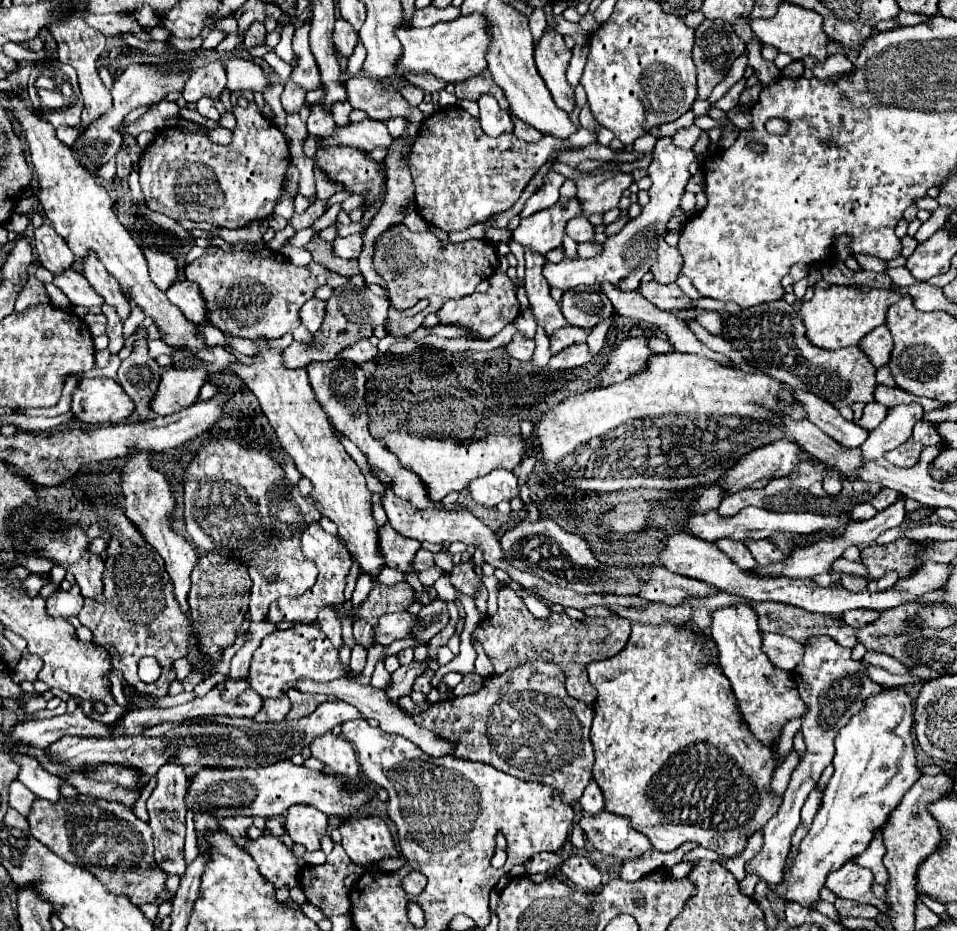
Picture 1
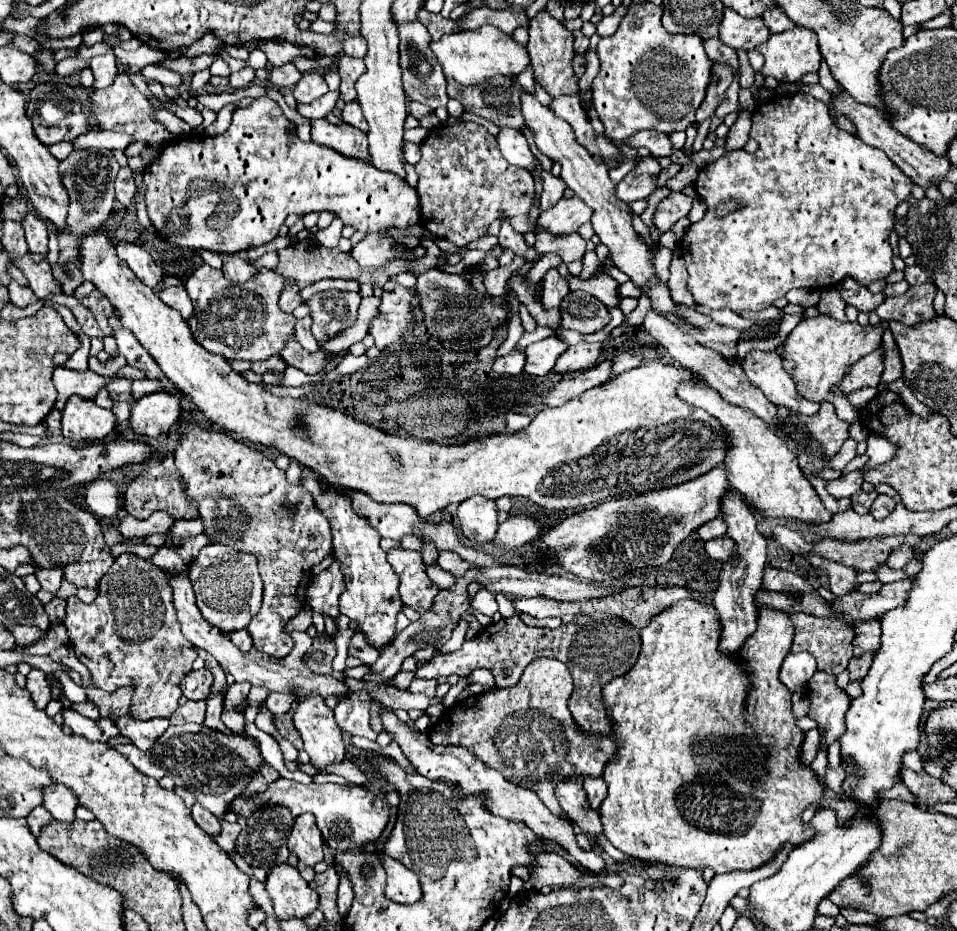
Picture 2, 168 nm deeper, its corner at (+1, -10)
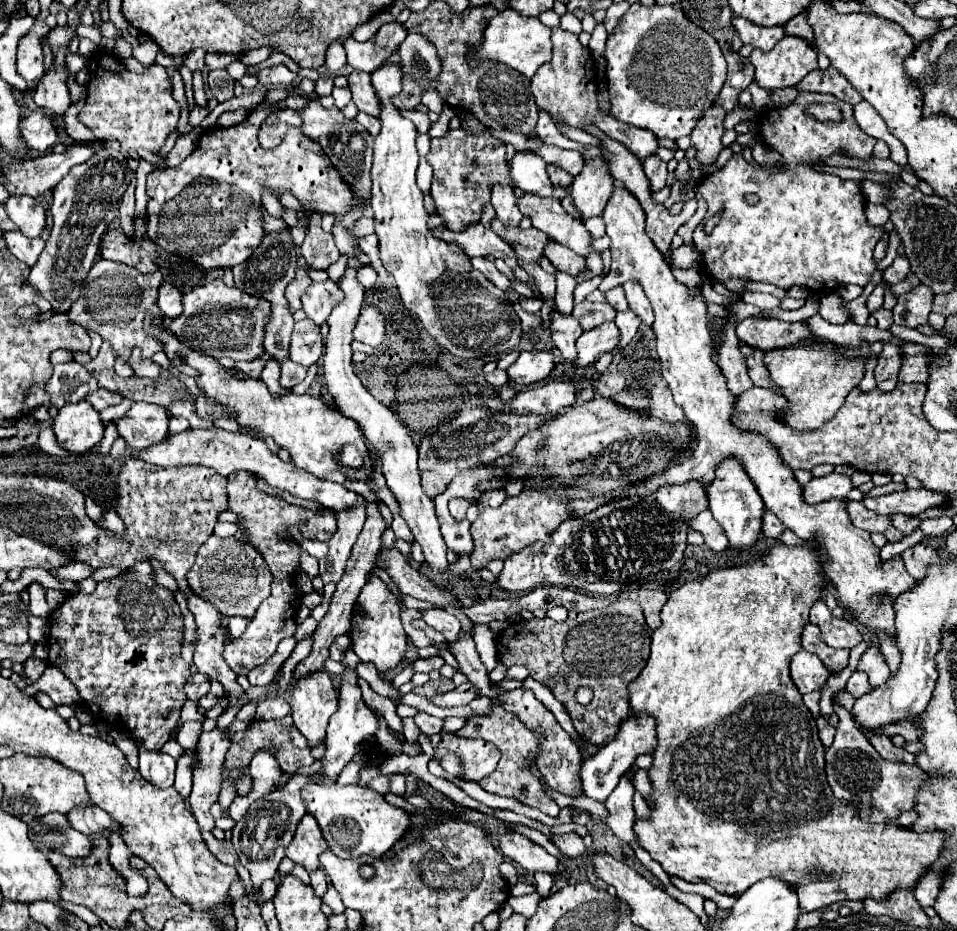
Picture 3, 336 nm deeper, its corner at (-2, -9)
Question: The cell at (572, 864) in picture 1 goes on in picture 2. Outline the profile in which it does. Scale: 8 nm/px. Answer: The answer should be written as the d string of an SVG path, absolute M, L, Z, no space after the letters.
M537 852L529 872L531 872L531 882L527 880L525 888L533 888L533 890L541 890L543 886L567 888L573 886L577 880L581 880L577 868L571 862L567 862L563 856L553 852Z

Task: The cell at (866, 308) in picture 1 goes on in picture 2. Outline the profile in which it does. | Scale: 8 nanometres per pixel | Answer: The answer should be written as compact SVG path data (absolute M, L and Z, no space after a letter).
M821 314L817 318L803 318L795 326L795 330L787 336L787 340L777 350L777 354L795 364L793 382L797 386L799 396L803 396L809 402L817 402L817 404L827 400L837 406L843 406L849 400L835 386L849 374L849 368L857 360L861 360L863 356L867 356L869 352L881 346L881 334L885 328L887 328L887 322L883 322L879 328L873 328L873 326L861 328L859 324L837 322L827 314Z

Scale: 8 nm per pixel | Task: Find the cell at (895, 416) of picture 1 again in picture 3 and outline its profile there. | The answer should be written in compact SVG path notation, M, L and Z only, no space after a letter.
M830 473L826 477L816 477L804 487L804 499L808 503L820 503L824 499L844 499L852 491L852 479L840 473Z

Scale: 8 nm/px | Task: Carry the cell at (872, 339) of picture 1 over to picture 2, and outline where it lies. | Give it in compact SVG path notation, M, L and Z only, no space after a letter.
M889 328L883 330L883 348L885 348L885 370L881 374L879 390L883 390L883 384L889 384L889 382L893 382L893 380L903 376L903 364L901 364L899 348L897 348L895 338L893 338Z

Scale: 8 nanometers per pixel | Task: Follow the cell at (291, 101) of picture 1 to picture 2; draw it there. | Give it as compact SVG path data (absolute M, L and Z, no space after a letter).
M305 72L303 78L297 82L293 94L297 102L313 102L327 94L327 82L321 72Z

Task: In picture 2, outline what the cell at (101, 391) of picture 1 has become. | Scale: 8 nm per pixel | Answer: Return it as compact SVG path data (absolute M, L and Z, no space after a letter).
M71 396L61 414L61 432L73 444L93 444L101 442L115 428L115 414L111 410L99 408L93 400L81 400L79 396Z

